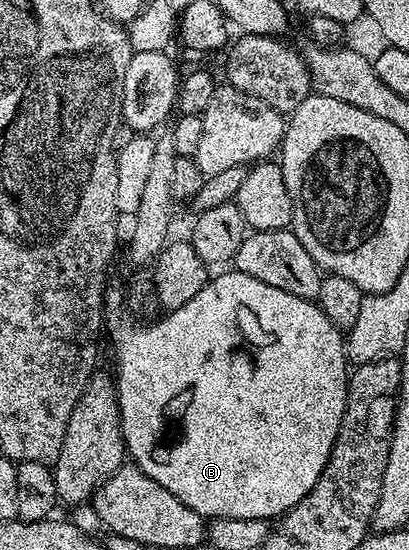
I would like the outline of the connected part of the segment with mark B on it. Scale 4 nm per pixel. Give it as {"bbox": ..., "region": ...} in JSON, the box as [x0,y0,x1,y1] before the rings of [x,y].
{"bbox":[108,269,348,521],"region":[[[233,269],[226,270],[223,275],[218,275],[215,279],[213,276],[213,278],[207,281],[204,289],[200,289],[200,293],[196,293],[196,297],[192,297],[192,301],[188,301],[188,305],[180,305],[180,309],[175,311],[166,311],[165,314],[155,319],[149,325],[126,313],[121,315],[120,312],[114,311],[110,315],[109,312],[108,331],[110,327],[110,339],[114,342],[114,363],[118,366],[118,371],[116,370],[116,386],[118,389],[120,421],[122,422],[122,436],[126,442],[127,456],[132,460],[134,466],[144,473],[148,473],[148,477],[152,477],[152,481],[160,481],[160,485],[164,485],[164,489],[168,489],[168,493],[180,497],[180,501],[184,501],[184,505],[188,505],[188,509],[192,509],[198,515],[210,521],[215,519],[264,519],[270,521],[273,520],[273,515],[281,517],[287,511],[291,511],[314,488],[320,473],[324,473],[324,465],[328,465],[328,457],[332,453],[334,442],[340,433],[342,418],[346,412],[346,384],[348,382],[346,344],[343,332],[339,331],[336,325],[332,325],[332,321],[328,321],[328,317],[323,313],[317,302],[304,297],[296,297],[292,293],[284,293],[284,289],[276,289],[276,285],[264,285],[264,281],[256,281],[256,277],[248,277],[248,273],[240,273]]]}

